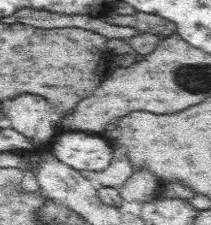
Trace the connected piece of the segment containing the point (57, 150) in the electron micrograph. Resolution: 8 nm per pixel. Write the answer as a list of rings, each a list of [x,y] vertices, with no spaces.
[[[68,130],[50,143],[54,155],[76,170],[101,170],[114,157],[108,142],[85,131]]]

